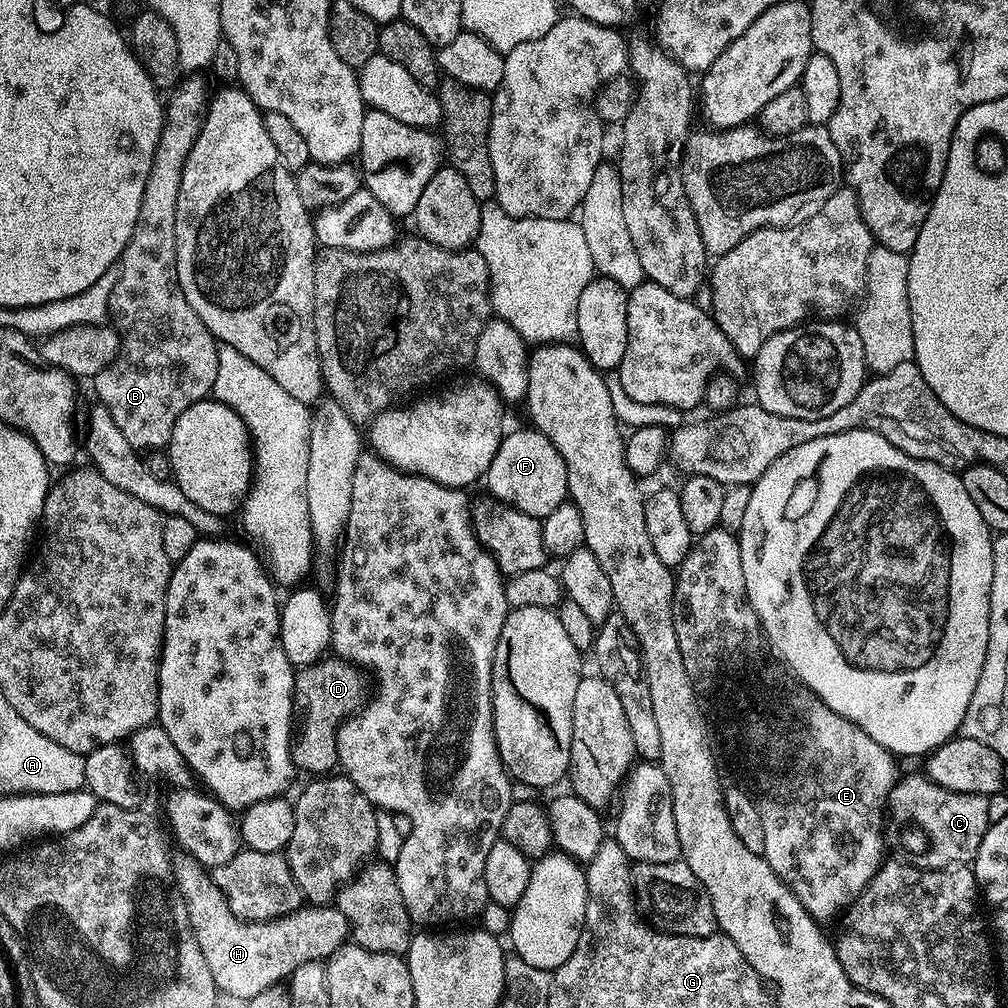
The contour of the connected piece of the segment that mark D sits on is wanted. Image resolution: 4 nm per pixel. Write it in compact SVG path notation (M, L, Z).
M325 658L297 671L297 701L304 703L305 700L308 703L304 725L301 728L299 725L292 750L292 763L301 773L328 774L337 767L339 754L336 735L345 721L357 715L366 704L363 675L365 673L353 661L339 658Z

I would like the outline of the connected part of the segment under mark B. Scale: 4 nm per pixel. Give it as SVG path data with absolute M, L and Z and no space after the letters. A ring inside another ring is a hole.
M200 76L183 79L171 91L171 98L167 99L164 130L142 196L142 210L138 210L134 234L119 258L118 282L114 282L114 290L110 294L108 315L116 331L120 333L120 353L115 362L94 377L95 399L104 404L106 410L110 410L110 418L118 426L118 430L122 430L122 438L126 438L133 449L144 454L167 449L170 434L174 434L174 422L178 422L178 417L190 410L194 402L205 399L212 391L214 378L218 378L218 341L210 334L210 330L206 330L202 318L194 314L190 302L186 302L176 269L176 207L182 170L193 142L200 133L210 99L202 79L204 78Z

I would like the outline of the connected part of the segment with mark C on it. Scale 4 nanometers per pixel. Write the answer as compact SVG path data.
M901 775L890 790L886 805L887 811L892 811L900 820L909 816L928 835L928 840L932 843L910 845L907 859L917 868L971 865L988 829L988 797L951 792L928 779L927 775L919 775Z

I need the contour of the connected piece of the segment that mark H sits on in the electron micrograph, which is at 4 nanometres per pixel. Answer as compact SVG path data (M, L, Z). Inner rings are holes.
M180 854L175 857L174 871L176 874L176 887L179 888L186 906L188 917L192 923L194 936L202 950L202 958L206 958L206 966L210 966L210 974L214 974L214 982L221 993L240 1002L247 1002L254 998L254 994L262 994L262 990L277 987L281 982L287 981L298 966L306 966L306 962L327 961L337 950L349 943L348 919L336 906L301 906L298 911L291 912L277 920L262 920L247 922L239 920L233 915L224 895L213 883L203 864L199 864L194 857Z

